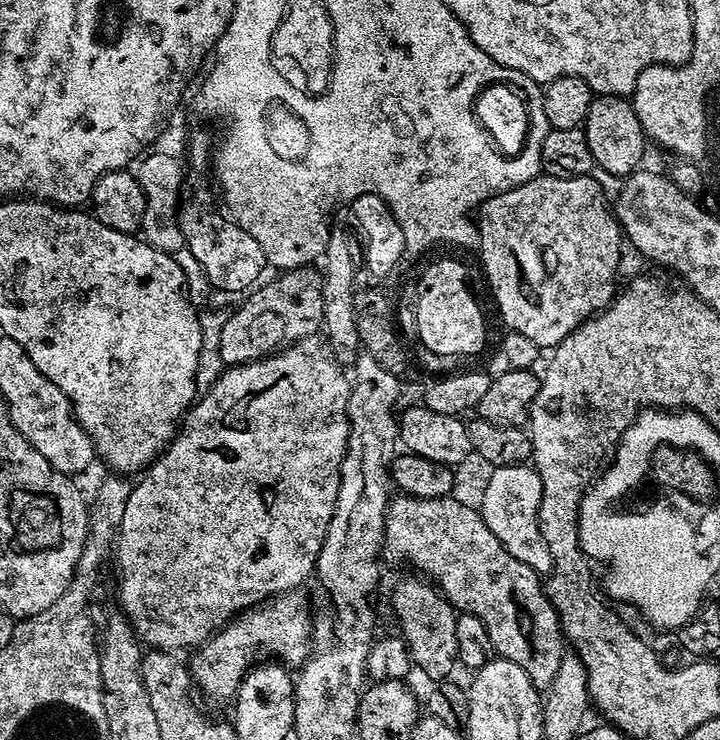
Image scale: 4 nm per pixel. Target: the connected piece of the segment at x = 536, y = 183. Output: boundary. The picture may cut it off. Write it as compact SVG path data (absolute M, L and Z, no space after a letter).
M537 174L533 180L525 178L522 186L491 196L480 205L478 227L478 253L484 263L484 276L492 287L492 296L500 307L501 318L511 331L526 334L526 338L531 338L542 350L551 350L561 344L578 325L603 312L617 295L615 271L622 229L591 174L574 178Z

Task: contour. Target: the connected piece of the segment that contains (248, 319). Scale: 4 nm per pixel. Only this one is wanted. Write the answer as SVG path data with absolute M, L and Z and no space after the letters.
M315 267L290 268L276 274L273 280L267 280L243 297L244 305L237 312L227 313L220 344L221 360L226 366L270 356L281 346L291 346L321 331L324 323L322 276Z

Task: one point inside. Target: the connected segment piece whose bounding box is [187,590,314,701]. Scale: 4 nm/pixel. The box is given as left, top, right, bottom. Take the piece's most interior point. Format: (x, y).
(281, 627)

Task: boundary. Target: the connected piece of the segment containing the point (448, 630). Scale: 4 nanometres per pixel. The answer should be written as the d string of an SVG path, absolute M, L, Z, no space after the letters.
M408 574L400 579L392 592L392 608L398 620L399 633L404 638L413 667L432 682L442 682L452 676L458 666L458 638L455 637L457 613L439 589L423 577Z

